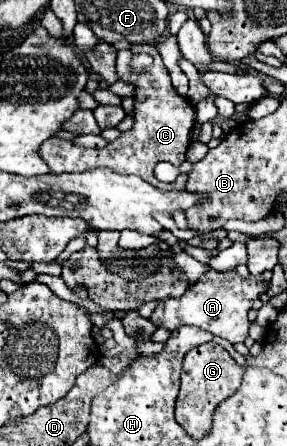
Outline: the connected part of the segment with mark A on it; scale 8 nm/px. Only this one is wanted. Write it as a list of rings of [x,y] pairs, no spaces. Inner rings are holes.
[[[205,271],[197,283],[193,283],[185,295],[181,297],[169,297],[163,299],[155,311],[151,313],[151,321],[155,327],[163,327],[163,329],[177,329],[181,325],[195,325],[201,327],[213,335],[219,335],[223,339],[227,339],[229,343],[243,343],[247,339],[249,333],[249,319],[247,313],[251,309],[251,301],[259,299],[261,293],[265,293],[269,289],[269,281],[263,279],[263,275],[247,275],[241,277],[237,275],[237,271]]]

